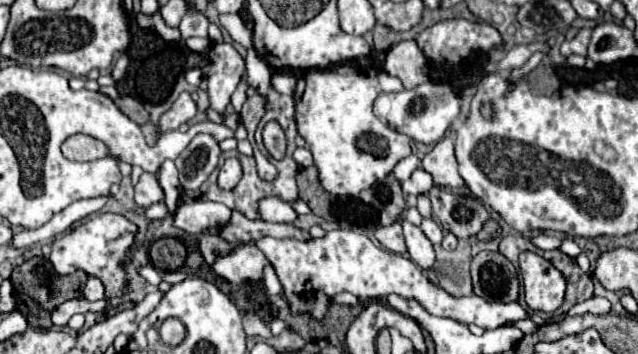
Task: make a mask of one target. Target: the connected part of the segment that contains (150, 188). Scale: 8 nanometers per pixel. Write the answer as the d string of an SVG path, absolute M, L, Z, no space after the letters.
M143 173L135 185L135 203L139 207L149 207L153 203L165 203L165 191L153 173Z

